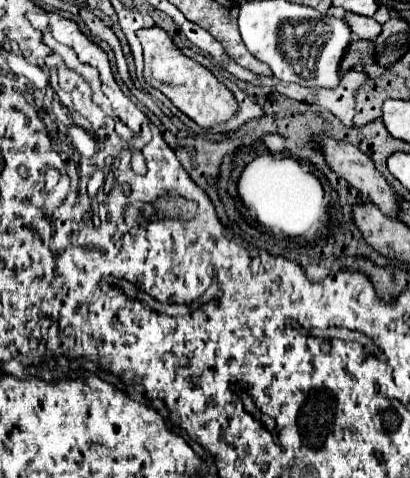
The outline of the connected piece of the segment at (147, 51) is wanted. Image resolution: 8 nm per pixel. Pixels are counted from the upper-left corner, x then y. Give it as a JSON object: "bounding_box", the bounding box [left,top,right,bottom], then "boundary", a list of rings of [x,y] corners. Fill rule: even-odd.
{"bounding_box":[138,26,238,128],"boundary":[[[160,26],[142,28],[142,30],[138,30],[138,38],[144,48],[144,78],[146,78],[146,82],[152,88],[158,88],[164,96],[168,96],[170,102],[180,112],[184,112],[190,120],[194,120],[202,128],[210,128],[214,124],[230,120],[236,114],[238,104],[236,104],[232,92],[222,82],[218,82],[210,70],[206,70],[196,60],[184,56],[172,44],[166,30],[162,30]]]}

